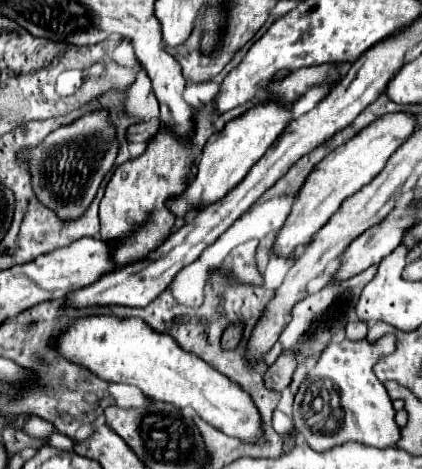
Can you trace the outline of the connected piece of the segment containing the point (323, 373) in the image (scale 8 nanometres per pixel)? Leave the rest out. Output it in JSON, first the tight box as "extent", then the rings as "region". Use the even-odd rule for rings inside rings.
{"extent":[292,335,400,451],"region":[[[384,335],[378,343],[370,345],[366,339],[364,341],[348,341],[344,339],[338,345],[330,345],[316,365],[310,369],[310,375],[306,375],[304,383],[294,395],[294,413],[292,421],[298,433],[302,433],[304,441],[314,449],[314,451],[326,451],[332,449],[334,445],[342,445],[348,441],[356,441],[362,445],[370,447],[392,447],[400,439],[400,427],[394,423],[394,407],[392,401],[384,389],[384,385],[374,377],[372,367],[374,363],[382,357],[394,351],[394,335]]]}

